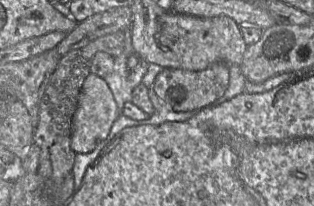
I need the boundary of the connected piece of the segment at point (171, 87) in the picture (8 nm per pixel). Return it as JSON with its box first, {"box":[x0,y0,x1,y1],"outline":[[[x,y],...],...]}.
{"box":[153,62,229,112],"outline":[[[217,62],[201,71],[164,68],[157,75],[153,89],[175,112],[186,112],[214,104],[224,95],[228,85],[229,65],[224,62]]]}

